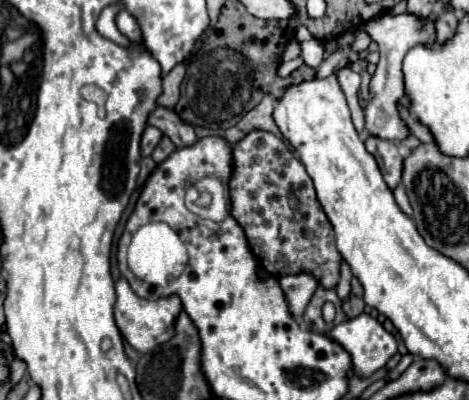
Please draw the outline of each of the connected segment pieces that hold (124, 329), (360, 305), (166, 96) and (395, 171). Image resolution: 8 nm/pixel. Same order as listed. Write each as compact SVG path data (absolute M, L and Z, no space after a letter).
M124 278L116 282L116 306L114 306L116 324L124 340L138 352L148 352L164 344L166 340L170 340L170 336L174 336L174 324L176 324L180 310L182 310L182 304L178 296L168 296L168 298L160 298L152 302L146 298L138 298Z
M350 296L350 300L344 302L344 312L346 312L348 318L356 318L356 316L362 314L364 306L366 306L366 304L364 304L362 298L358 298L358 296Z
M186 60L178 66L174 66L166 76L164 76L164 92L162 96L158 98L158 104L160 106L166 106L166 108L174 108L178 98L180 98L180 84L182 84L182 78L184 78L184 72L186 72Z
M370 138L374 140L374 156L378 158L378 166L380 172L384 174L384 182L390 188L396 188L400 178L402 178L402 162L404 158L398 154L398 146L390 140L382 140L382 138Z

